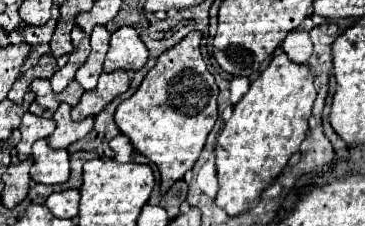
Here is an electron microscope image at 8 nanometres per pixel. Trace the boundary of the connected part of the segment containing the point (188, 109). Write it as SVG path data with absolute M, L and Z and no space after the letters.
M194 31L172 49L166 49L148 71L138 91L118 105L114 115L118 129L130 139L138 153L146 155L158 167L162 193L196 163L218 117L216 99L218 85L202 59L200 33Z

